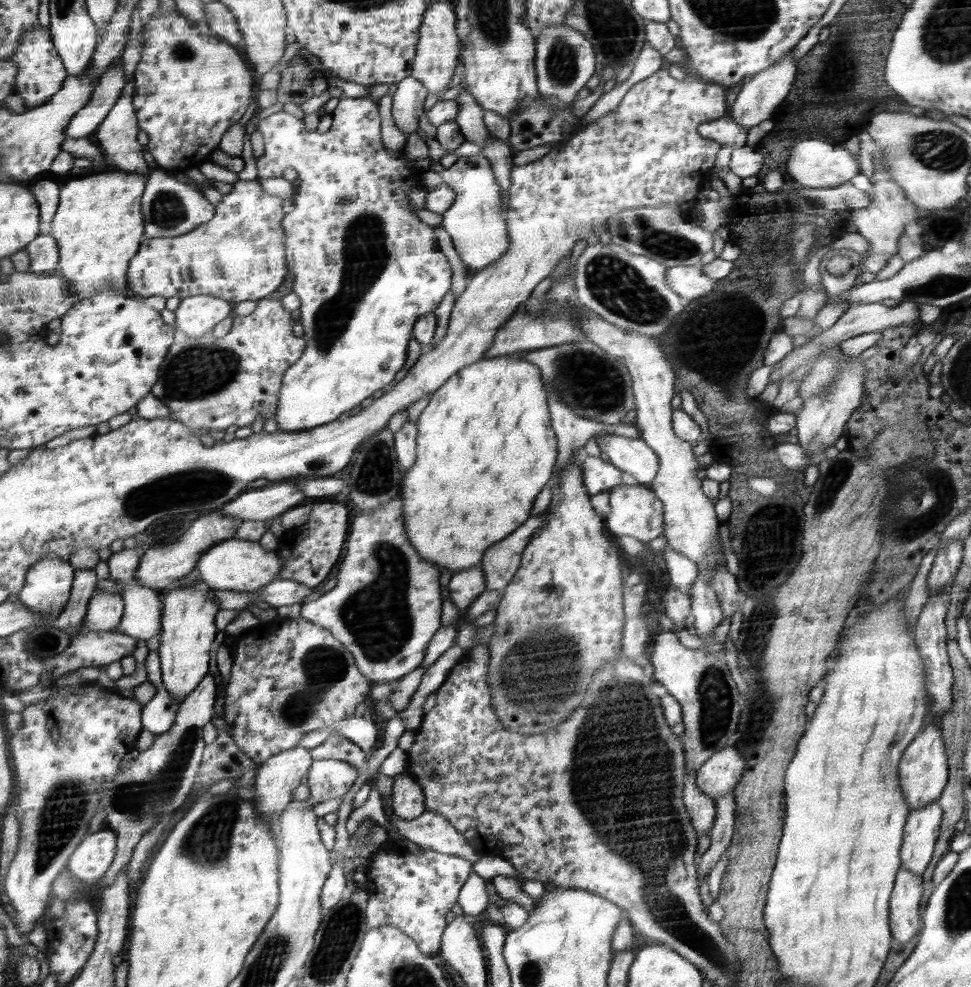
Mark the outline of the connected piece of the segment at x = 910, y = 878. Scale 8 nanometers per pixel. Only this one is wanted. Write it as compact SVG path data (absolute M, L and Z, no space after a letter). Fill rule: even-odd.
M901 867L898 886L894 886L894 938L906 943L922 930L921 901L924 899L924 878Z

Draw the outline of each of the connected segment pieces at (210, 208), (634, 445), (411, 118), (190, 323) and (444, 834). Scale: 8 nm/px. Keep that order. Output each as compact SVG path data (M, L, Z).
M163 169L150 174L143 208L146 210L145 239L185 236L214 220L218 210L196 185L180 182L174 173Z
M596 435L602 453L614 466L634 476L640 485L651 483L659 469L659 458L642 440L620 435Z
M412 76L394 85L391 113L396 127L406 136L420 130L418 120L425 112L423 104L428 95L426 88Z
M213 295L184 299L176 310L177 330L192 338L202 338L226 318L234 316L235 303Z
M426 811L414 820L395 819L394 826L400 836L412 847L451 854L476 862L480 857L470 842L460 834L444 816Z

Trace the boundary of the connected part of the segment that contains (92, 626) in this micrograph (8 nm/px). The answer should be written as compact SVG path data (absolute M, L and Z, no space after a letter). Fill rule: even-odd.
M97 589L90 603L86 617L86 632L115 632L121 628L126 614L124 594Z

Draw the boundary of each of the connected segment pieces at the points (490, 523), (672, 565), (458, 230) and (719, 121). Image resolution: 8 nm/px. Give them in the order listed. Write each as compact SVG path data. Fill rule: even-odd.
M510 354L489 359L482 358L478 362L454 373L454 376L450 377L446 384L432 393L428 405L417 419L417 459L414 461L412 468L410 468L410 472L406 474L404 488L402 488L402 500L406 502L405 530L410 543L414 544L414 548L420 552L420 556L424 560L436 562L436 564L440 564L442 568L448 568L448 570L466 570L466 568L470 568L470 566L480 562L480 558L482 558L482 554L484 554L484 550L488 546L492 546L494 542L498 542L504 536L508 536L510 532L514 532L514 528L518 528L520 524L524 523L524 520L528 521L528 514L532 510L534 498L542 492L542 488L550 480L554 464L557 464L557 434L554 436L553 420L550 420L549 404L546 404L548 390L544 384L540 366L536 365L536 363L528 362L526 359L520 359L520 357L516 357L516 354Z
M667 546L662 553L670 575L670 583L676 585L680 592L692 594L692 583L698 575L697 564L672 547Z
M481 154L476 156L462 156L453 166L444 169L439 173L442 182L450 185L456 191L457 198L454 198L453 205L446 212L443 212L442 226L451 236L452 244L456 252L460 255L464 264L474 272L484 269L490 263L498 260L506 253L510 240L508 240L508 230L504 210L502 210L502 188L500 188L490 162Z
M717 118L705 122L697 128L697 134L702 139L710 139L720 144L726 144L727 147L729 146L732 149L746 146L746 131L745 128L737 126L732 118Z

